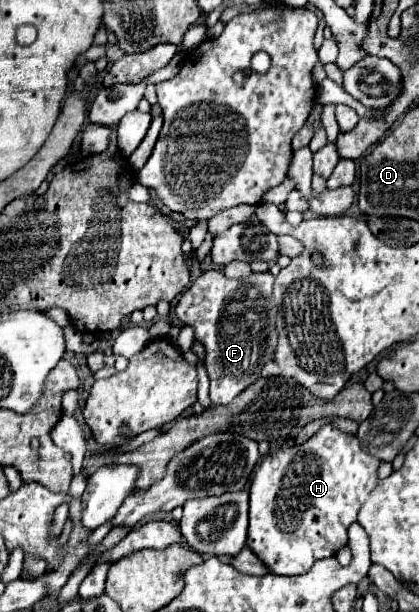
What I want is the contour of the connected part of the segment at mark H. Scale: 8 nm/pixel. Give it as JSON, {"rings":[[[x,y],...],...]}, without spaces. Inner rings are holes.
{"rings":[[[324,424],[306,442],[280,448],[268,454],[256,468],[250,482],[250,526],[248,526],[248,548],[266,562],[272,574],[294,576],[304,574],[316,560],[334,556],[348,540],[348,528],[358,520],[358,510],[366,502],[368,494],[380,482],[378,478],[380,460],[364,452],[360,440],[334,424]]]}

